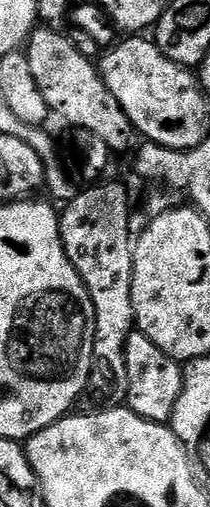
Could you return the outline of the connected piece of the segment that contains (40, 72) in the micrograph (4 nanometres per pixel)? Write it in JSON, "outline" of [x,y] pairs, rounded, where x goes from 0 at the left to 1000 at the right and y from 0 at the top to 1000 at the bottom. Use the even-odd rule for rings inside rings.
{"outline":[[[171,53],[119,83],[119,103],[157,156],[176,156],[176,172],[195,172],[229,209],[257,221],[267,215],[329,245],[419,254],[438,262],[429,268],[486,278],[533,304],[586,302],[619,290],[633,264],[619,235],[476,152],[438,114],[395,108],[338,83],[333,71]]]}

